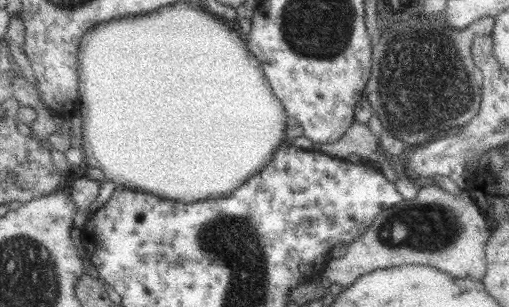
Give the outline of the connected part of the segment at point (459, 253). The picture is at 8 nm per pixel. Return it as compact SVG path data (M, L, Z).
M423 186L417 188L417 196L411 200L403 200L389 209L382 210L372 220L357 241L347 244L344 255L337 259L329 258L320 276L328 278L331 283L347 288L362 274L373 272L375 269L399 267L405 264L421 264L433 266L453 278L470 278L480 281L486 271L485 241L489 239L491 228L486 224L486 217L476 206L474 201L462 190L453 196L437 186Z

